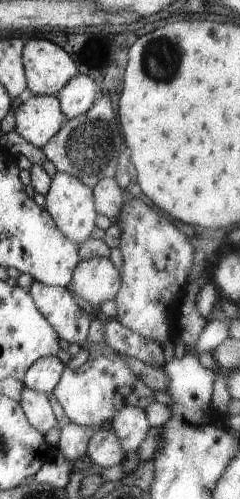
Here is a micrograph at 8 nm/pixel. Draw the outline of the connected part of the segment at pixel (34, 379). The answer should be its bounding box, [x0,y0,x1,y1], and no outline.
[22,356,65,393]

